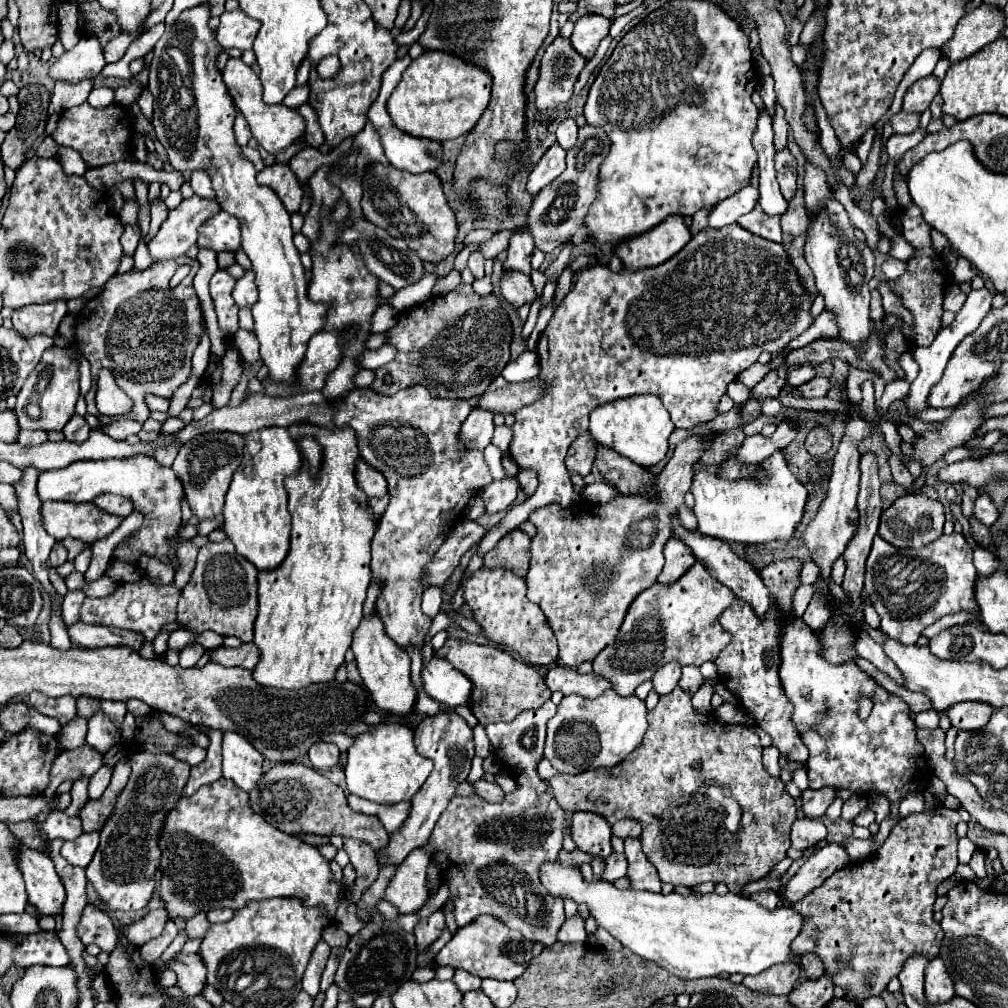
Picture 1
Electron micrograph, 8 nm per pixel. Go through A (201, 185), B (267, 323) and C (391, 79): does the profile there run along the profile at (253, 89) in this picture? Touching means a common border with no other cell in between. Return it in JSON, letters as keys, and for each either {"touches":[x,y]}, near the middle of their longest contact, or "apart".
{"A":"apart","B":{"touches":[227,89]},"C":"apart"}

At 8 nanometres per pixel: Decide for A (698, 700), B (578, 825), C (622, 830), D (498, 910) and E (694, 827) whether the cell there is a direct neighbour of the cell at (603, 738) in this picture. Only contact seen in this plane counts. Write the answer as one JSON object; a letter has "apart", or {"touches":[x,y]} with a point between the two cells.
{"A":"apart","B":"apart","C":"apart","D":{"touches":[545,731]},"E":{"touches":[618,762]}}

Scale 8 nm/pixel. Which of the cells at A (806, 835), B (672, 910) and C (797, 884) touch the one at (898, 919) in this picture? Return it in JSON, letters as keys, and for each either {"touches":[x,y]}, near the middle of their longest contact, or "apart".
{"A":"apart","B":{"touches":[798,932]},"C":{"touches":[820,884]}}

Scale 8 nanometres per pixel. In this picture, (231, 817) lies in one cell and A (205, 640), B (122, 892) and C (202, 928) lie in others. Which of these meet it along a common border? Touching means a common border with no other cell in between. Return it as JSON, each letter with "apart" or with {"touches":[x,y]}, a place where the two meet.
{"A":"apart","B":{"touches":[159,833]},"C":{"touches":[195,915]}}

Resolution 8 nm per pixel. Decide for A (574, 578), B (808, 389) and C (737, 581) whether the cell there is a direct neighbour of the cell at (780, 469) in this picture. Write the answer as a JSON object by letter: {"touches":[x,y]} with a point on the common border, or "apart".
{"A":{"touches":[690,482]},"B":"apart","C":{"touches":[710,537]}}

